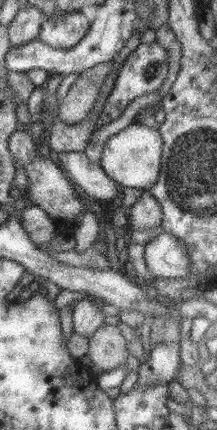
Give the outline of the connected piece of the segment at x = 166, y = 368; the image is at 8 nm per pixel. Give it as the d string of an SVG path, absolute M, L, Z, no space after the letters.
M159 344L150 350L147 361L137 368L137 380L133 388L146 388L157 384L167 384L175 378L179 367L179 345Z

